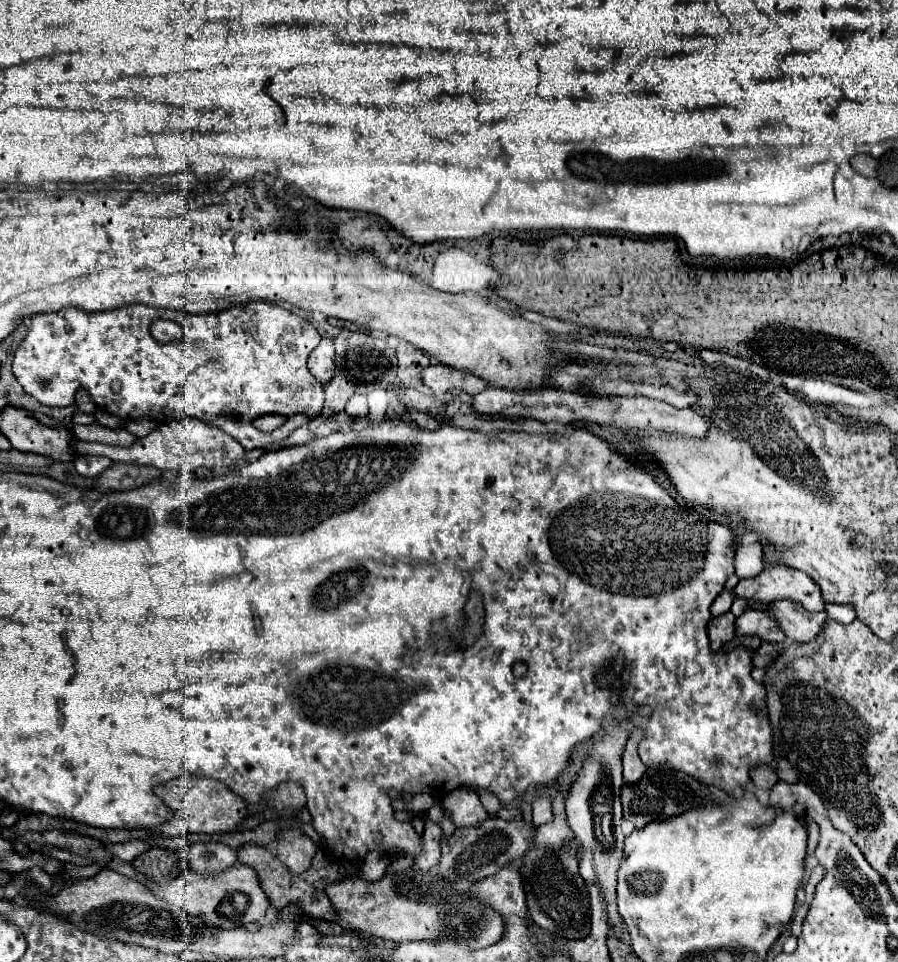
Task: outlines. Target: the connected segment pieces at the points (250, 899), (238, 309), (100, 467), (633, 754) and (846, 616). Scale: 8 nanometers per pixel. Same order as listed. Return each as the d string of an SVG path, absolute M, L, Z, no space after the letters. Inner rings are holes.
M233 865L213 877L185 871L167 885L163 899L179 907L183 913L199 915L205 923L221 929L233 929L243 923L257 923L269 909L269 897L263 893L259 877L249 865Z
M249 301L245 305L233 305L229 309L205 315L153 309L147 305L125 305L109 313L87 313L77 307L65 307L57 313L41 313L31 317L29 333L19 343L13 357L13 373L23 389L43 405L75 405L77 389L85 389L99 409L105 409L115 417L151 417L155 421L195 417L207 425L219 427L239 441L245 451L251 451L275 441L283 441L293 429L305 425L309 419L321 413L325 389L307 369L307 357L319 345L319 341L319 331L305 317L267 301ZM157 319L177 321L185 331L185 337L181 341L157 343L149 333L151 323ZM229 409L235 409L243 421L235 423L227 419L223 411ZM267 413L283 415L285 423L271 433L255 429L253 419Z
M79 455L79 459L75 459L73 465L83 477L99 477L105 469L111 467L111 459L97 455Z
M629 741L627 743L627 749L623 753L623 769L625 769L623 771L623 779L627 783L637 783L643 777L645 765L641 763L641 759L637 755L637 741ZM631 747L633 747L633 751L629 751Z
M827 605L825 607L827 615L839 623L851 623L855 621L855 609L851 605Z

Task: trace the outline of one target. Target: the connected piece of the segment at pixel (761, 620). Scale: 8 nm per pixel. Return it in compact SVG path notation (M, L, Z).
M747 609L741 617L737 617L735 633L757 635L767 643L779 643L779 645L785 641L785 635L781 627L775 623L775 619L771 619L767 611L757 611L757 609Z

